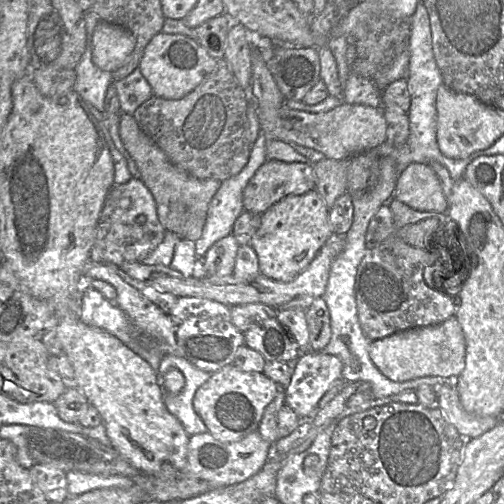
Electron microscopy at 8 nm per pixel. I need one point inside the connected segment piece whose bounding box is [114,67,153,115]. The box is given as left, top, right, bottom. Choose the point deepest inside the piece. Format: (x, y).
(133, 90)

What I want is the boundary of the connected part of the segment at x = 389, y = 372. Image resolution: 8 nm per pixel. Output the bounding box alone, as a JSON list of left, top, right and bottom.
[370,316,466,382]

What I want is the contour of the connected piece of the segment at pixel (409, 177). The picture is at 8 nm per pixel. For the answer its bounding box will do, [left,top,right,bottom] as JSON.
[394,163,448,213]

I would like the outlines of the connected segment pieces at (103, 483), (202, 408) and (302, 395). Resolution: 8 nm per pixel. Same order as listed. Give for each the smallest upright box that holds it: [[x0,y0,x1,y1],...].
[[66,471,133,496],[193,364,280,443],[284,349,343,420]]

